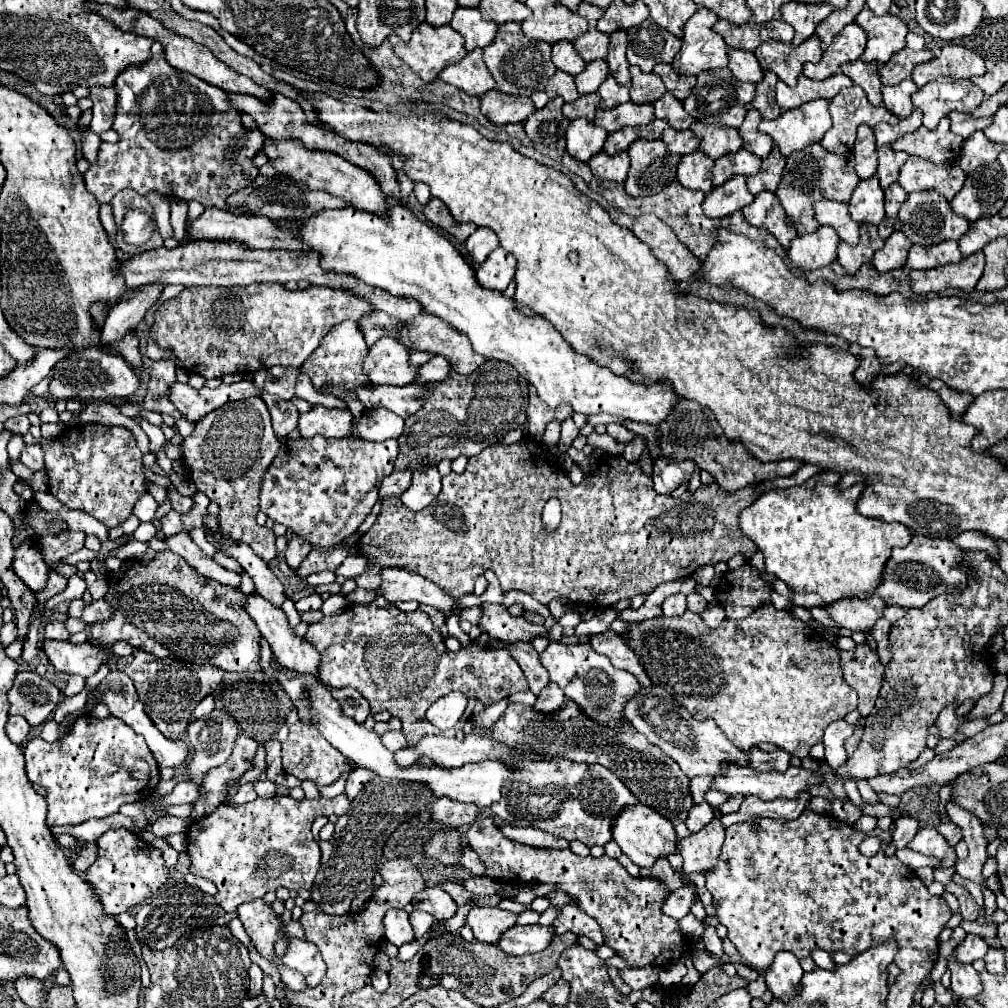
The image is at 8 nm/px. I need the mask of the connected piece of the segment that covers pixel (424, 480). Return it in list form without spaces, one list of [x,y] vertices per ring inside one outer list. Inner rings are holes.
[[[436,467],[420,469],[420,473],[412,475],[412,485],[400,495],[404,507],[412,511],[420,511],[430,505],[430,501],[440,493],[440,473]]]

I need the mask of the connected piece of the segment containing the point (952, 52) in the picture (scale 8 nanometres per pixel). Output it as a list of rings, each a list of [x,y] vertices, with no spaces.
[[[946,45],[938,57],[928,63],[922,63],[912,71],[912,79],[918,87],[924,87],[938,77],[950,79],[970,79],[974,75],[984,75],[984,61],[962,45]]]

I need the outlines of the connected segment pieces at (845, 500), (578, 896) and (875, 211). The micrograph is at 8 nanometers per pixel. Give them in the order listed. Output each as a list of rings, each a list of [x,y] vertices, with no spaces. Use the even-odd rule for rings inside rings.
[[[822,471],[802,485],[762,493],[750,507],[746,507],[740,513],[740,529],[764,553],[766,571],[786,581],[786,585],[792,591],[818,593],[826,603],[832,603],[844,595],[866,597],[868,593],[874,593],[876,585],[880,583],[880,573],[884,561],[888,561],[890,549],[904,547],[912,537],[906,525],[888,523],[882,519],[872,519],[856,513],[856,499],[860,495],[860,485],[854,485],[846,491],[838,491],[836,481],[838,473]]]
[[[490,817],[476,819],[472,823],[472,827],[468,829],[466,839],[468,839],[468,845],[484,861],[488,877],[500,879],[500,881],[510,881],[510,883],[516,883],[516,879],[520,879],[524,883],[548,883],[548,885],[556,885],[558,891],[564,891],[566,895],[570,895],[576,901],[576,907],[580,911],[584,911],[586,915],[594,917],[598,921],[598,925],[602,927],[602,933],[604,933],[604,943],[610,949],[614,949],[618,957],[628,961],[630,967],[648,967],[648,965],[662,967],[662,965],[666,965],[666,961],[678,961],[692,951],[692,941],[680,931],[678,921],[664,915],[664,911],[662,911],[662,905],[668,899],[668,887],[664,881],[660,881],[656,877],[632,877],[616,859],[612,859],[608,855],[582,857],[582,855],[572,853],[570,849],[564,849],[564,851],[540,849],[540,847],[528,847],[528,845],[514,843],[502,835],[502,831],[490,821]]]
[[[876,177],[858,183],[848,207],[852,219],[862,225],[878,225],[884,219],[884,191]]]

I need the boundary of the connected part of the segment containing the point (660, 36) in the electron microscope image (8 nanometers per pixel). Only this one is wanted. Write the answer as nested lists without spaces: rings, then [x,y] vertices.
[[[652,19],[632,27],[628,33],[628,63],[650,73],[658,63],[670,63],[682,47],[682,39],[658,27]]]

